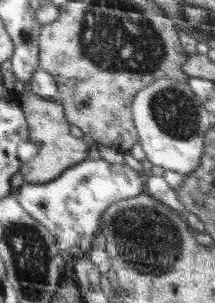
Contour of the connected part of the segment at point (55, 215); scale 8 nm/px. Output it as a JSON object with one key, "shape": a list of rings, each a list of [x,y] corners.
{"shape":[[[87,158],[50,182],[25,182],[19,189],[18,202],[34,220],[48,229],[59,253],[86,257],[85,251],[89,251],[93,243],[93,233],[100,229],[102,213],[116,201],[135,197],[141,191],[143,181],[139,173],[127,164],[110,164],[101,158]]]}

